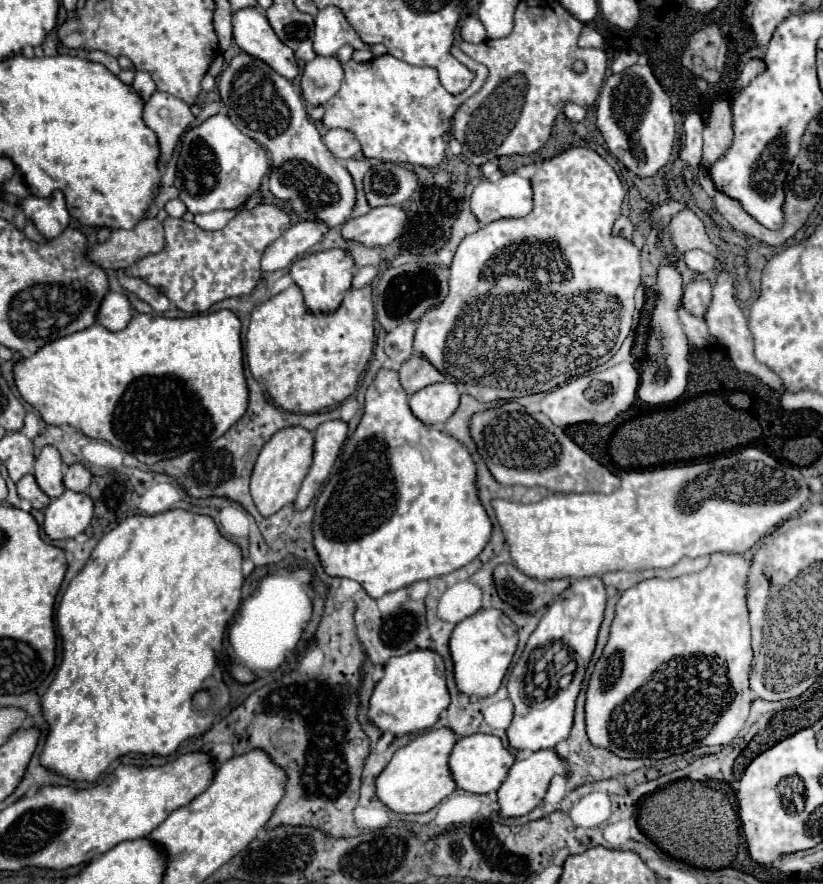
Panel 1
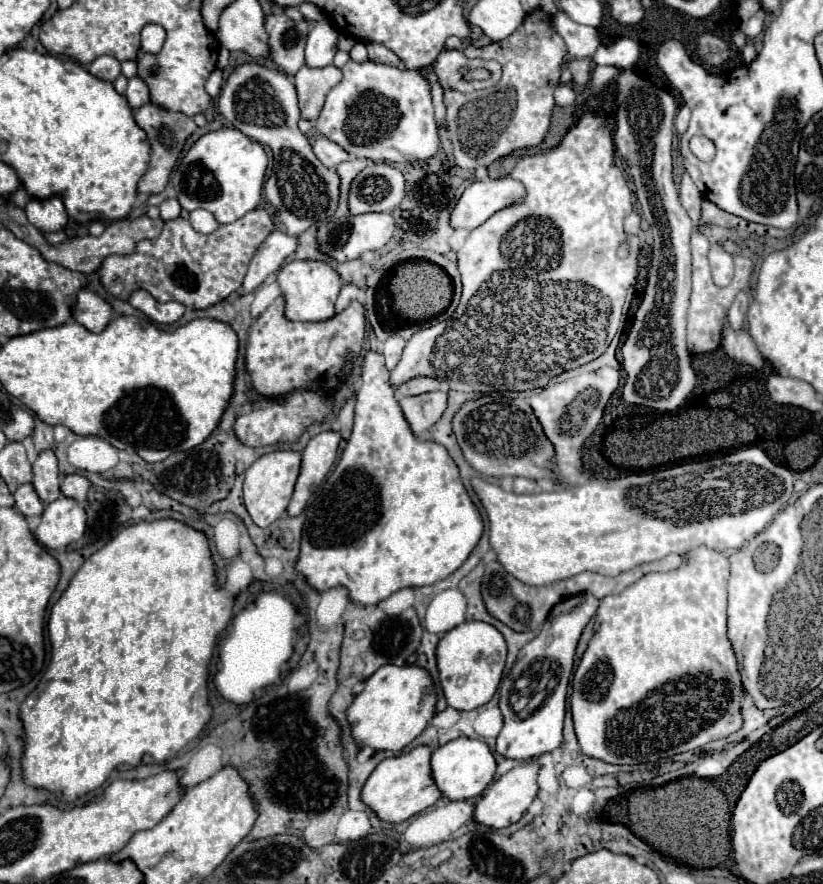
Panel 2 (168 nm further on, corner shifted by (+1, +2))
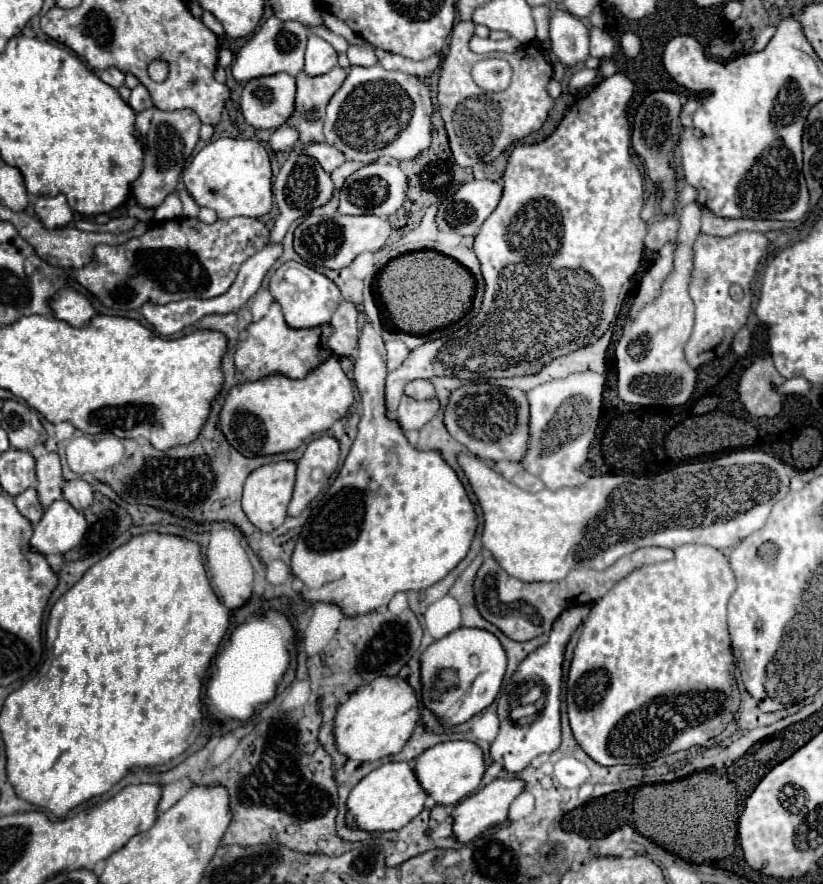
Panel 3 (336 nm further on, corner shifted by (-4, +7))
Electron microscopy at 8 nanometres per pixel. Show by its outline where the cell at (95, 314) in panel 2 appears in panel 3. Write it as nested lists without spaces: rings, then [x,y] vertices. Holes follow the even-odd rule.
[[[70,287],[60,289],[54,295],[50,305],[54,309],[54,315],[72,327],[86,327],[90,323],[90,319],[96,315],[96,309],[92,307],[90,299]]]

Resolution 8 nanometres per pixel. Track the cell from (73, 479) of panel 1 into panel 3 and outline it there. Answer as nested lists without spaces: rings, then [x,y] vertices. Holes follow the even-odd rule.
[[[72,479],[64,483],[64,499],[78,511],[84,511],[92,503],[92,485],[84,479]]]

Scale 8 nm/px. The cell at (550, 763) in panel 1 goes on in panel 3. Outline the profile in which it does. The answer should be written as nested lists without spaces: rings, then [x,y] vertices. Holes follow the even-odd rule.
[[[512,777],[512,779],[496,779],[490,785],[482,787],[480,791],[472,793],[470,797],[466,797],[462,803],[458,803],[458,807],[452,811],[454,817],[454,837],[462,843],[478,837],[478,833],[484,833],[486,829],[498,827],[502,823],[508,821],[508,809],[514,803],[514,799],[524,791],[526,783],[520,777]]]

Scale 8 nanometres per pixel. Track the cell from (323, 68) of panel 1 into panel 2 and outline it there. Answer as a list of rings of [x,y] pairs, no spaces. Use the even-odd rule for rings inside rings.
[[[303,66],[295,76],[293,76],[297,94],[299,94],[299,108],[301,108],[301,118],[315,122],[321,106],[325,102],[327,92],[341,82],[341,70],[335,66],[325,66],[321,70],[313,70],[309,66]]]

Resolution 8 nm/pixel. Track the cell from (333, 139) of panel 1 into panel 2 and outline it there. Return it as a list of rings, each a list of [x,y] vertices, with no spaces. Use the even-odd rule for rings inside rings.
[[[317,138],[313,142],[313,152],[327,168],[335,168],[349,158],[349,154],[341,150],[341,146],[337,146],[335,142],[329,142],[327,138]]]

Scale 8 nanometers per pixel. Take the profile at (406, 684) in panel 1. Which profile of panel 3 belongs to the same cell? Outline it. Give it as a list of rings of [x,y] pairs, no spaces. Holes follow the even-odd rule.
[[[376,677],[370,685],[358,689],[336,713],[336,745],[348,757],[360,763],[378,761],[380,757],[396,755],[410,739],[414,727],[420,723],[418,697],[406,679]]]

